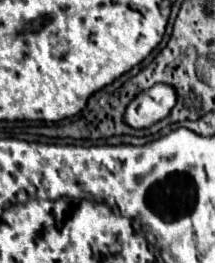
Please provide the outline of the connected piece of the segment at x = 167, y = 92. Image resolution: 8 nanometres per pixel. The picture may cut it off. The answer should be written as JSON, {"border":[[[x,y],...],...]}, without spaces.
{"border":[[[156,84],[150,90],[138,94],[124,112],[124,122],[136,130],[150,128],[158,120],[166,118],[176,104],[176,92],[172,86]]]}

